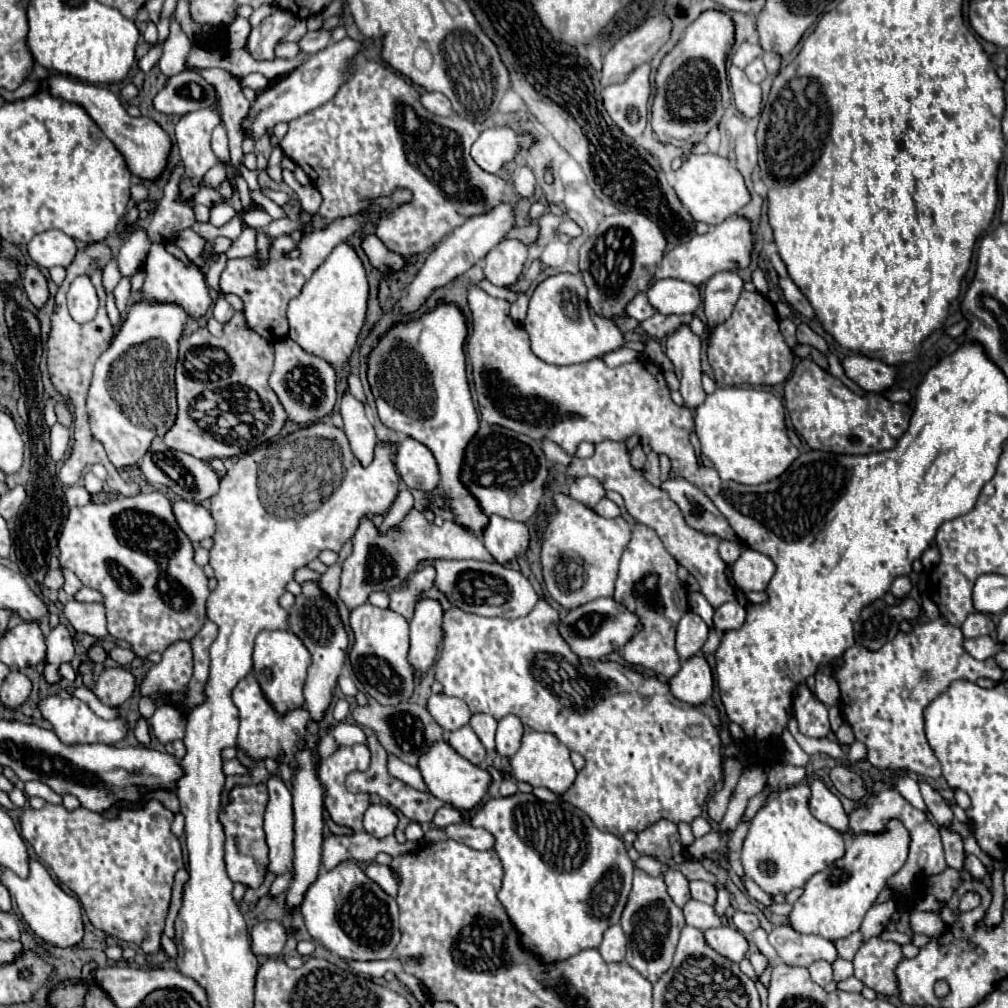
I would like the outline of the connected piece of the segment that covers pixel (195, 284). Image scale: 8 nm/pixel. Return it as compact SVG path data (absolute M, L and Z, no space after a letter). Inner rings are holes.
M159 243L151 245L151 251L145 261L145 269L147 269L147 279L141 293L143 299L149 299L153 303L181 303L189 313L189 317L195 317L195 319L201 319L207 307L213 303L203 279L201 265L191 263L189 267L185 267L179 259L173 259L173 255L169 255L163 245Z

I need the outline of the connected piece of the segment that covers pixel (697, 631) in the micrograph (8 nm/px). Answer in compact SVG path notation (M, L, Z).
M693 611L685 613L677 627L677 653L681 661L687 661L689 657L697 655L707 641L707 635L709 627L705 625L705 621Z

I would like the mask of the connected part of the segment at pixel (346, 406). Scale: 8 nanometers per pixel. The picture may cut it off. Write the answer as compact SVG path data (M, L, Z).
M343 393L341 397L341 415L345 421L345 433L351 443L353 453L363 465L369 465L373 461L373 449L377 443L375 429L371 421L365 415L365 407L359 399L355 399L351 393Z

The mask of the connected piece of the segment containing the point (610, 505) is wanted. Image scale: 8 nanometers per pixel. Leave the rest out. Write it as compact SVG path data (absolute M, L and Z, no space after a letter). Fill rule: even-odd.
M601 499L595 507L593 507L593 511L597 513L597 515L601 515L601 517L619 517L619 507L613 503L613 501L609 501L609 499Z

